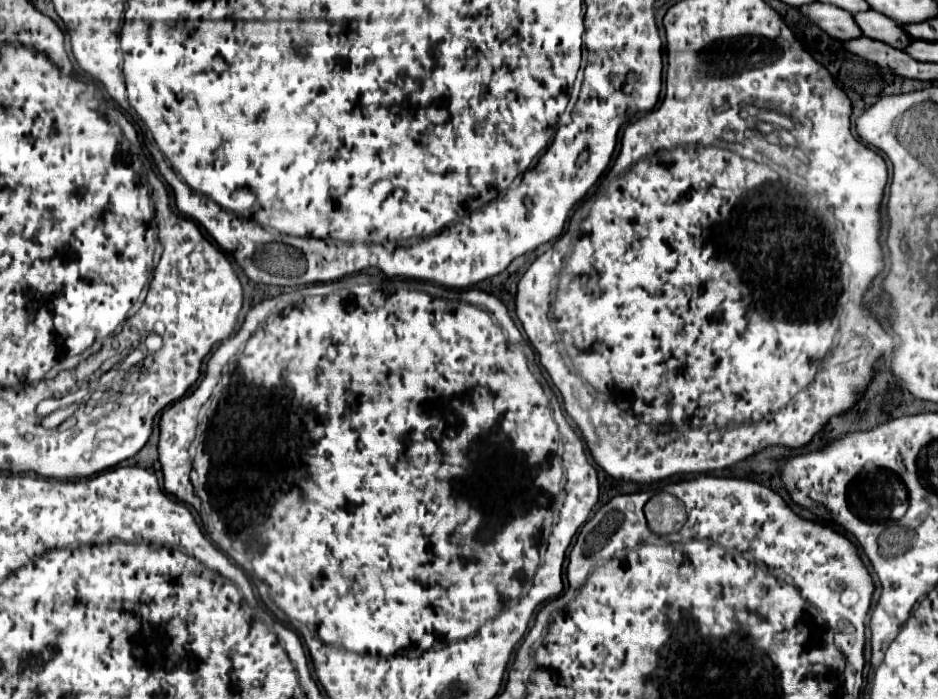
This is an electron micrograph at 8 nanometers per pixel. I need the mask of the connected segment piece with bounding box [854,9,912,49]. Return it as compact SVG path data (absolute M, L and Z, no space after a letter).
M870 9L866 13L856 13L854 17L856 17L862 33L870 39L886 41L888 45L894 45L898 49L904 49L912 41L912 37L896 21L890 21L890 17L878 13L878 11Z

